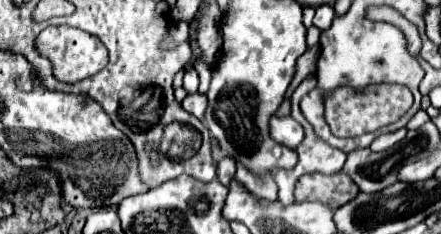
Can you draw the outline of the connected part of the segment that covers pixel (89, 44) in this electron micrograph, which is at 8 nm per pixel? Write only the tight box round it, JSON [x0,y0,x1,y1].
[36,25,108,83]

